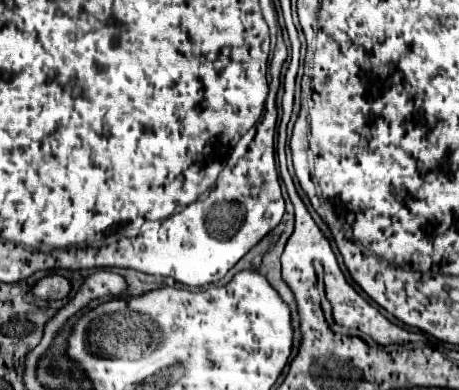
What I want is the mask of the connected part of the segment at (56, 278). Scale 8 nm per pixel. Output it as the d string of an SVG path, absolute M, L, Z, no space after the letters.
M49 275L43 277L37 285L35 285L35 295L43 297L47 301L59 301L59 299L67 299L71 293L71 281L63 275Z

